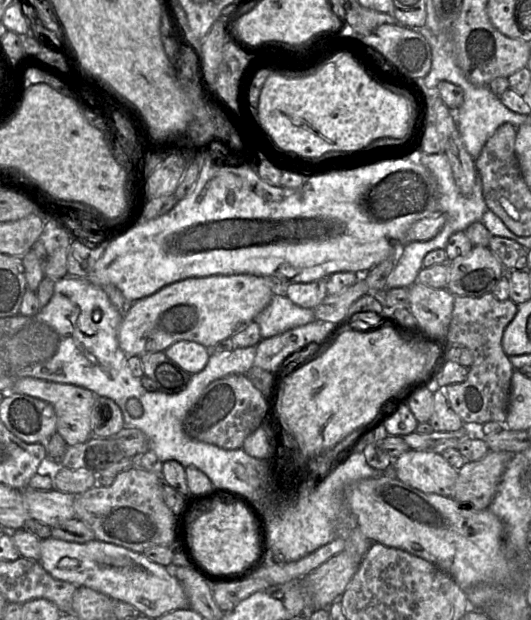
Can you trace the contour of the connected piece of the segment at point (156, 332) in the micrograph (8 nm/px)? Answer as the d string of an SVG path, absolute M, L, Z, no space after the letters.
M250 274L180 280L128 305L118 330L119 346L127 356L164 351L181 340L213 347L253 321L273 296L273 282Z

